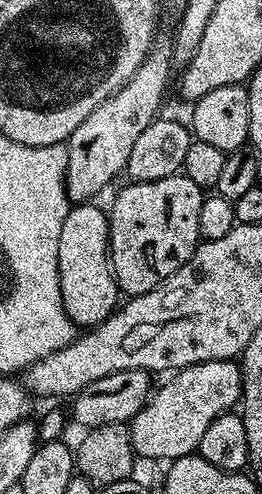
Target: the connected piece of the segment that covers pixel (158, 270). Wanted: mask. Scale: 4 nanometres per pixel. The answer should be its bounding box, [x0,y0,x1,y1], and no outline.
[108,174,203,298]

